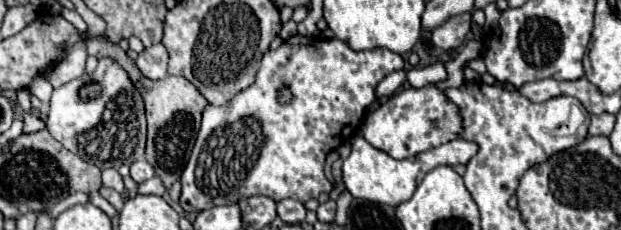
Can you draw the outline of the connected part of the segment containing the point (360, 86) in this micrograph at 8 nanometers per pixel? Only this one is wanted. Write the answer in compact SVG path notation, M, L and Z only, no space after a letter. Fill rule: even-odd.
M296 34L288 38L278 50L268 50L260 62L256 82L236 94L232 102L224 106L206 106L202 114L200 134L196 136L196 146L192 148L190 160L182 172L182 196L180 206L184 212L202 212L214 204L234 204L250 196L268 196L272 200L294 198L306 202L318 198L320 192L330 192L332 184L324 174L326 154L336 148L342 140L348 140L356 134L366 108L374 102L374 88L380 78L388 76L394 70L400 70L402 56L386 48L356 52L346 42L332 38L308 38ZM288 84L294 100L290 104L278 104L276 92L280 86Z

